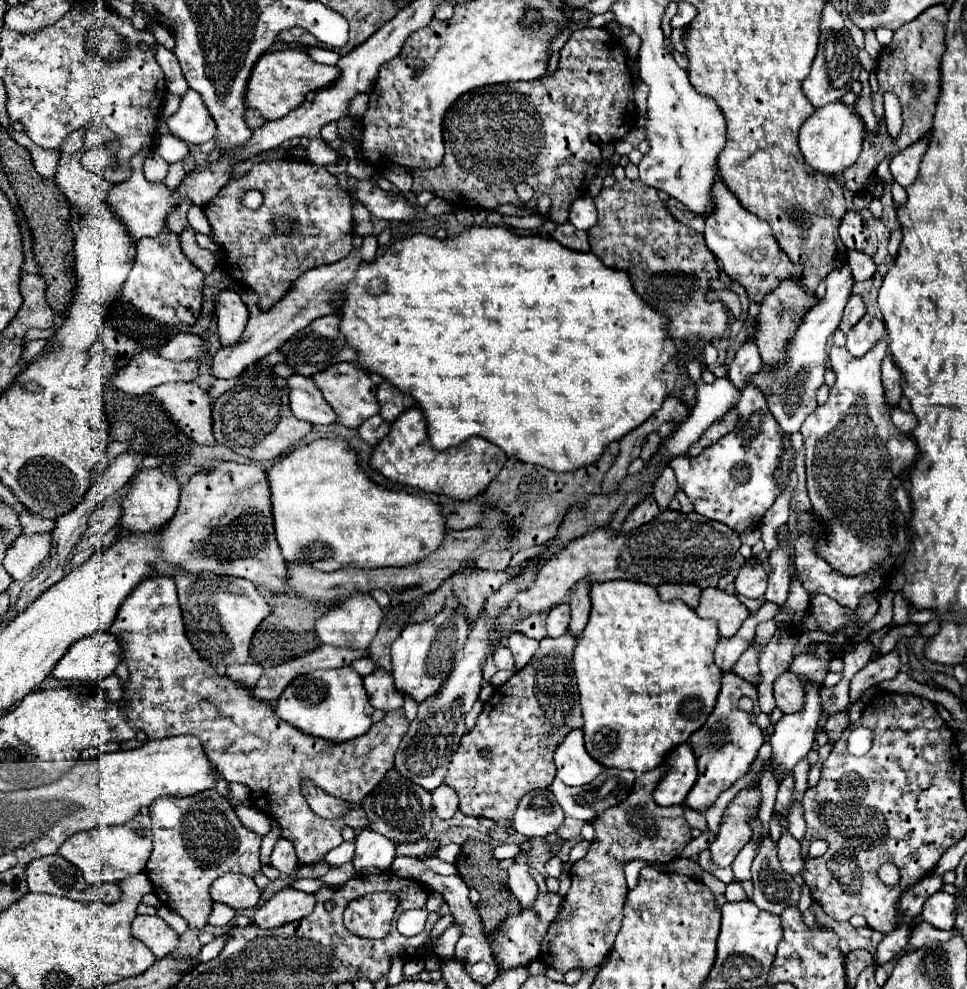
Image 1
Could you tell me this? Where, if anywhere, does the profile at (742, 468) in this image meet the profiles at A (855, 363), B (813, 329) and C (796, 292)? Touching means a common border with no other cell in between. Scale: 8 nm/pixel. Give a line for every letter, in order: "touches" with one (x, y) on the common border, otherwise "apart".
A: apart
B: touches (766, 398)
C: touches (758, 352)

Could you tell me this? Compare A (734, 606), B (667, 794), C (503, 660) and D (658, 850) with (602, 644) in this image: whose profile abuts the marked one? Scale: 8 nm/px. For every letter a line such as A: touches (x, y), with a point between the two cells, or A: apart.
A: touches (710, 618)
B: touches (673, 750)
C: apart
D: touches (649, 770)

